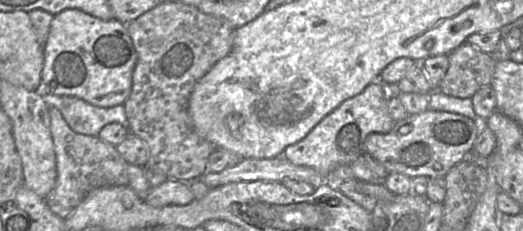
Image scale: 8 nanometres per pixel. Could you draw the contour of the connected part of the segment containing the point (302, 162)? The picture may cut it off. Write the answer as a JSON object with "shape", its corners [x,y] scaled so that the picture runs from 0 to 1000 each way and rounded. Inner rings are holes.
{"shape":[[[715,351],[692,403],[654,442],[618,511],[576,610],[551,632],[541,671],[558,710],[604,736],[618,766],[642,727],[669,714],[696,658],[696,606],[709,576],[738,580],[755,545],[742,476],[740,372]]]}

